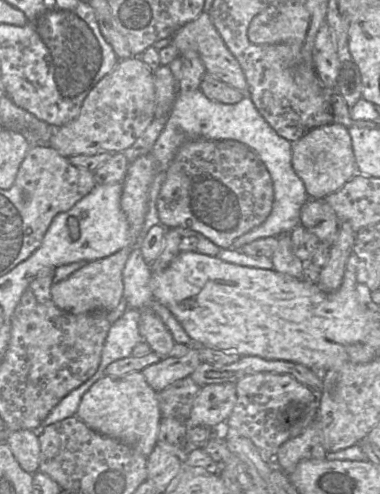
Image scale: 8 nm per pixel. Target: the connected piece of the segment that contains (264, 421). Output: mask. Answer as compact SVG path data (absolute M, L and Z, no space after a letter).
M261 372L236 382L236 394L236 403L226 421L228 428L249 438L265 452L273 461L273 469L281 468L277 459L280 446L300 435L316 417L318 401L314 392L289 374Z

